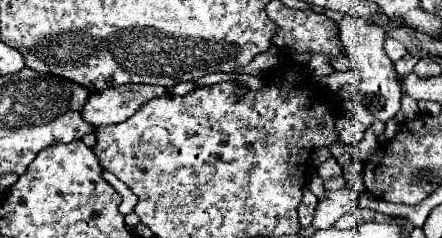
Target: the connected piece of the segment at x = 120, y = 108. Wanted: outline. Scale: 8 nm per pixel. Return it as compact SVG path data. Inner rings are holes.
M129 83L129 85L107 87L107 89L91 93L81 115L87 123L91 123L95 127L115 125L115 123L127 121L147 101L151 101L155 97L163 97L163 95L167 97L169 91L165 87L157 87L157 85Z

